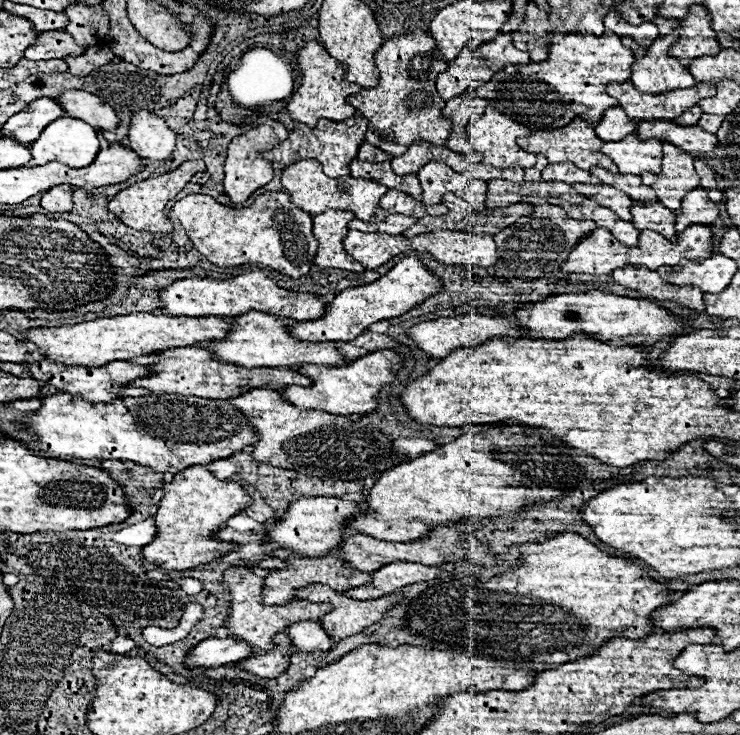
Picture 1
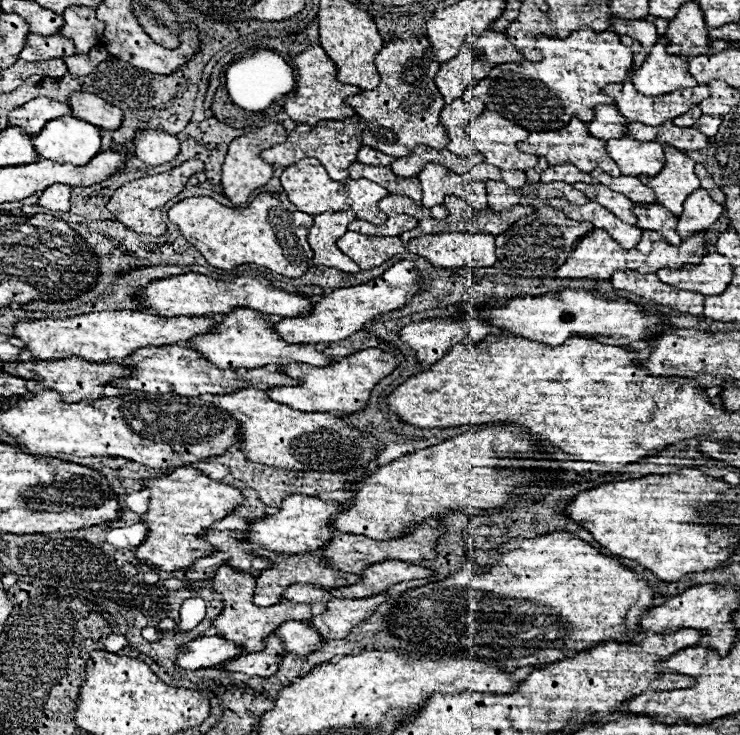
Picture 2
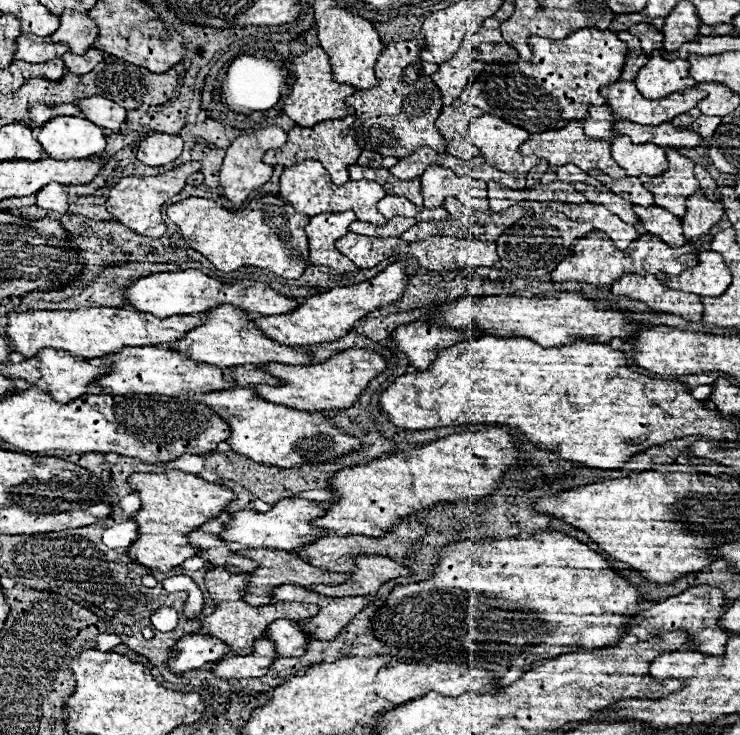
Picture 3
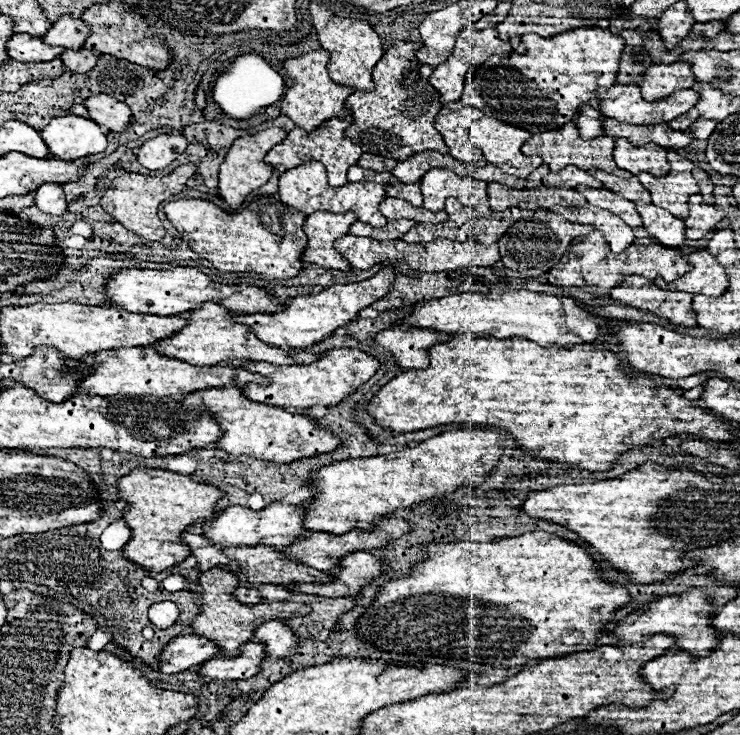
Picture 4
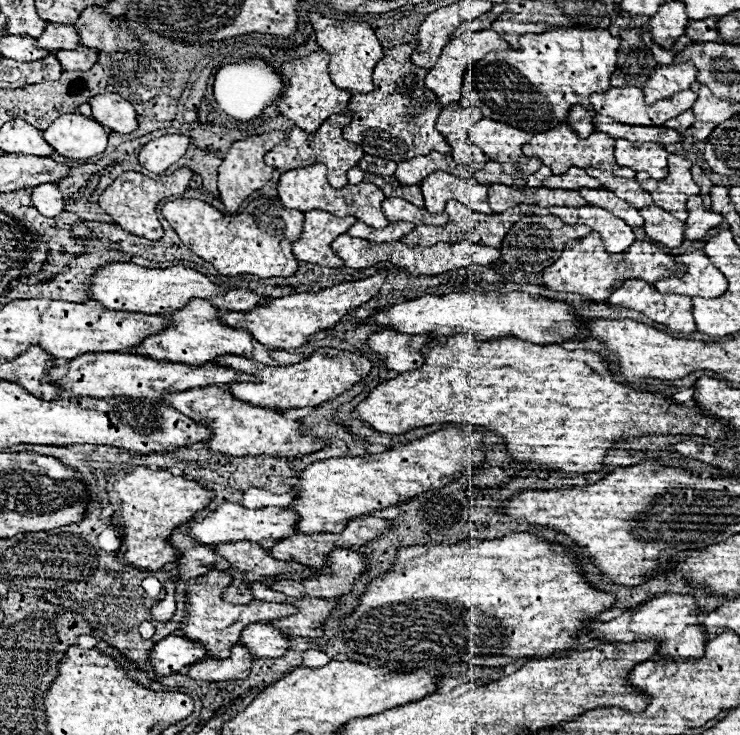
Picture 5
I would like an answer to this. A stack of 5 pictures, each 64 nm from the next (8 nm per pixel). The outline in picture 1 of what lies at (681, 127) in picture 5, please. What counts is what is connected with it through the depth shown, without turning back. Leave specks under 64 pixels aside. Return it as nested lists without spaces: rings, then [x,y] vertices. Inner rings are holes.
[[[695,105],[686,114],[682,114],[682,116],[678,116],[674,122],[676,124],[680,124],[680,126],[694,126],[698,120],[700,120],[700,116],[702,116],[702,108],[700,106]]]

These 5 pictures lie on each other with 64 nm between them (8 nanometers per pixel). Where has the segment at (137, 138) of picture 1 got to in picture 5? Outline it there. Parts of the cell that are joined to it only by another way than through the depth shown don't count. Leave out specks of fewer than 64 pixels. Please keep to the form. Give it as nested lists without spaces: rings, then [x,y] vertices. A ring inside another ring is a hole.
[[[180,134],[160,136],[142,146],[138,154],[140,164],[154,174],[162,174],[166,168],[170,168],[184,156],[184,152],[188,150],[188,144],[190,144],[188,136],[180,136]]]

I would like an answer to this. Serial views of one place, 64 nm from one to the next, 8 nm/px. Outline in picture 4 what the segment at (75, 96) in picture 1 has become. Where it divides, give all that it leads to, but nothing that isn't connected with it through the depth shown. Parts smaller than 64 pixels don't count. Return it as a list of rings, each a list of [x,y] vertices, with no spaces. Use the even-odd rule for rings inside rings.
[[[98,94],[90,96],[84,104],[90,112],[90,120],[108,128],[110,132],[126,132],[130,128],[132,112],[124,102],[118,102],[108,94]]]

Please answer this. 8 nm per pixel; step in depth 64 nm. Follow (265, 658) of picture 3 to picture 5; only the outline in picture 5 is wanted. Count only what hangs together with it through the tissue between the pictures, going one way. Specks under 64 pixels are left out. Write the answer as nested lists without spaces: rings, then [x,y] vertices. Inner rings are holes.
[[[244,646],[232,648],[232,656],[224,660],[206,658],[200,664],[192,664],[186,668],[186,676],[204,682],[220,682],[220,680],[244,680],[250,674],[250,662],[256,660]]]

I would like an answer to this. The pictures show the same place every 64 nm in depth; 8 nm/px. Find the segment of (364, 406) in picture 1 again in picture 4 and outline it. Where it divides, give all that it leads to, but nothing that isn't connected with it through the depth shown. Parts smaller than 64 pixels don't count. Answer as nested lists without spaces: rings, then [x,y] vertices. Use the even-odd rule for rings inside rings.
[[[334,348],[326,350],[316,362],[312,364],[300,364],[300,366],[274,366],[268,362],[242,362],[240,368],[262,374],[270,380],[268,386],[262,384],[246,384],[242,388],[244,396],[252,402],[280,406],[280,408],[310,408],[310,406],[334,406],[340,400],[344,400],[348,394],[352,394],[358,386],[368,382],[376,370],[380,368],[380,362],[372,356],[368,356],[362,350],[356,348]]]

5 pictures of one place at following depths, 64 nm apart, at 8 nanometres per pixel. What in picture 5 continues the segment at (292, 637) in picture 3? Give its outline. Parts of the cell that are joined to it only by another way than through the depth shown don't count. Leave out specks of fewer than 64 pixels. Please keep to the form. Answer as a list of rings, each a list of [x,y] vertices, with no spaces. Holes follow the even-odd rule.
[[[248,624],[240,634],[240,644],[256,658],[278,658],[288,648],[288,636],[280,634],[270,624]]]

